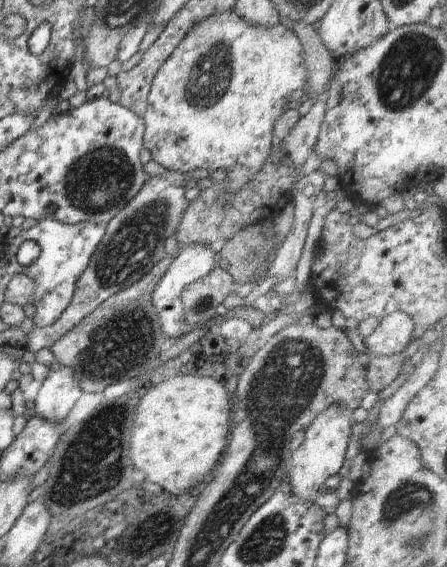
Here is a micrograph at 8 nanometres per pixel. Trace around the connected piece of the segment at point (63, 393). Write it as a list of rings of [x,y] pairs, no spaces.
[[[57,369],[50,371],[44,378],[43,384],[34,400],[34,410],[37,417],[50,423],[61,422],[69,414],[73,404],[81,398],[84,392],[78,388],[74,371],[72,369]]]

